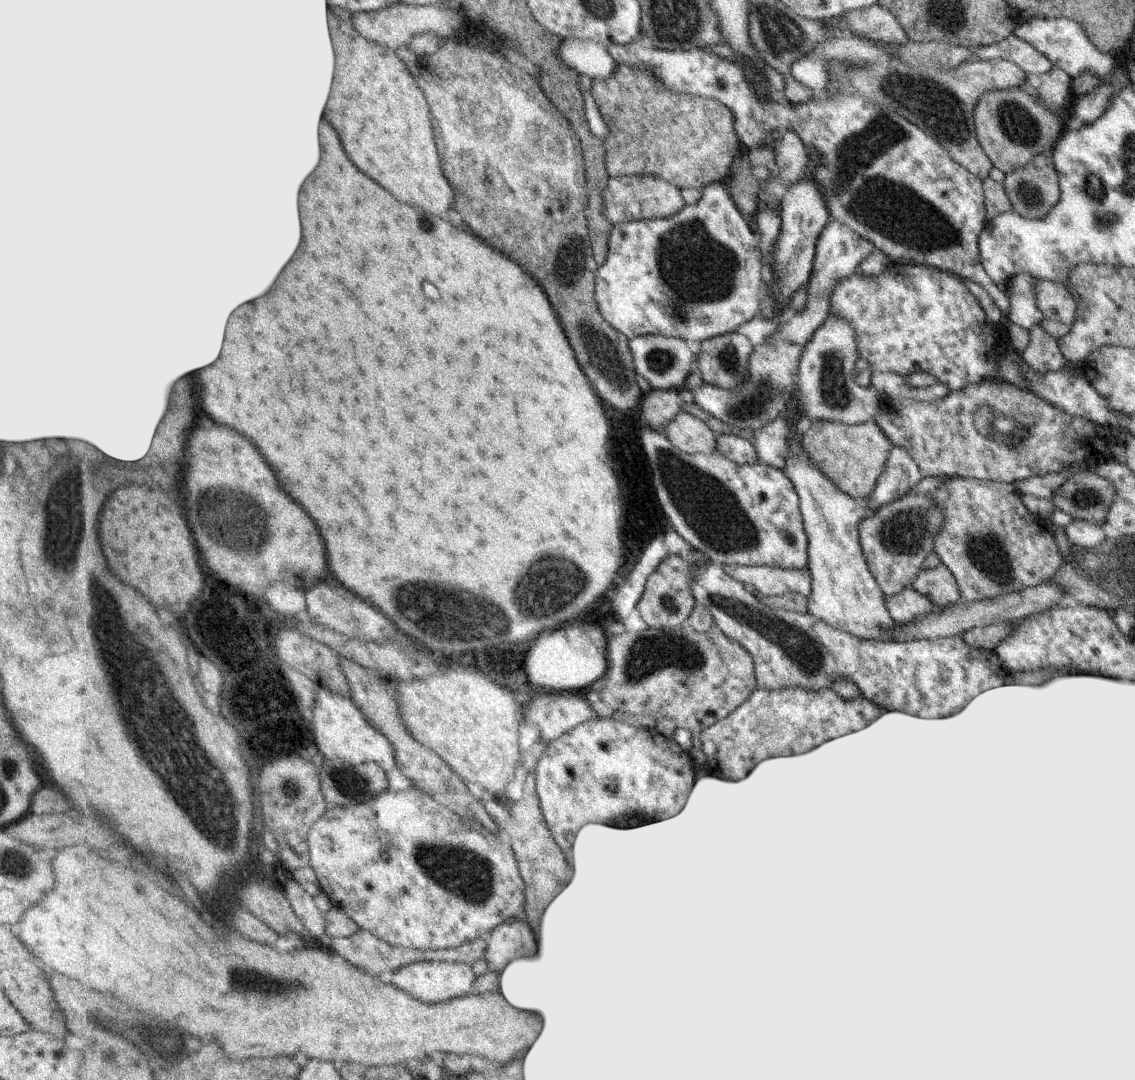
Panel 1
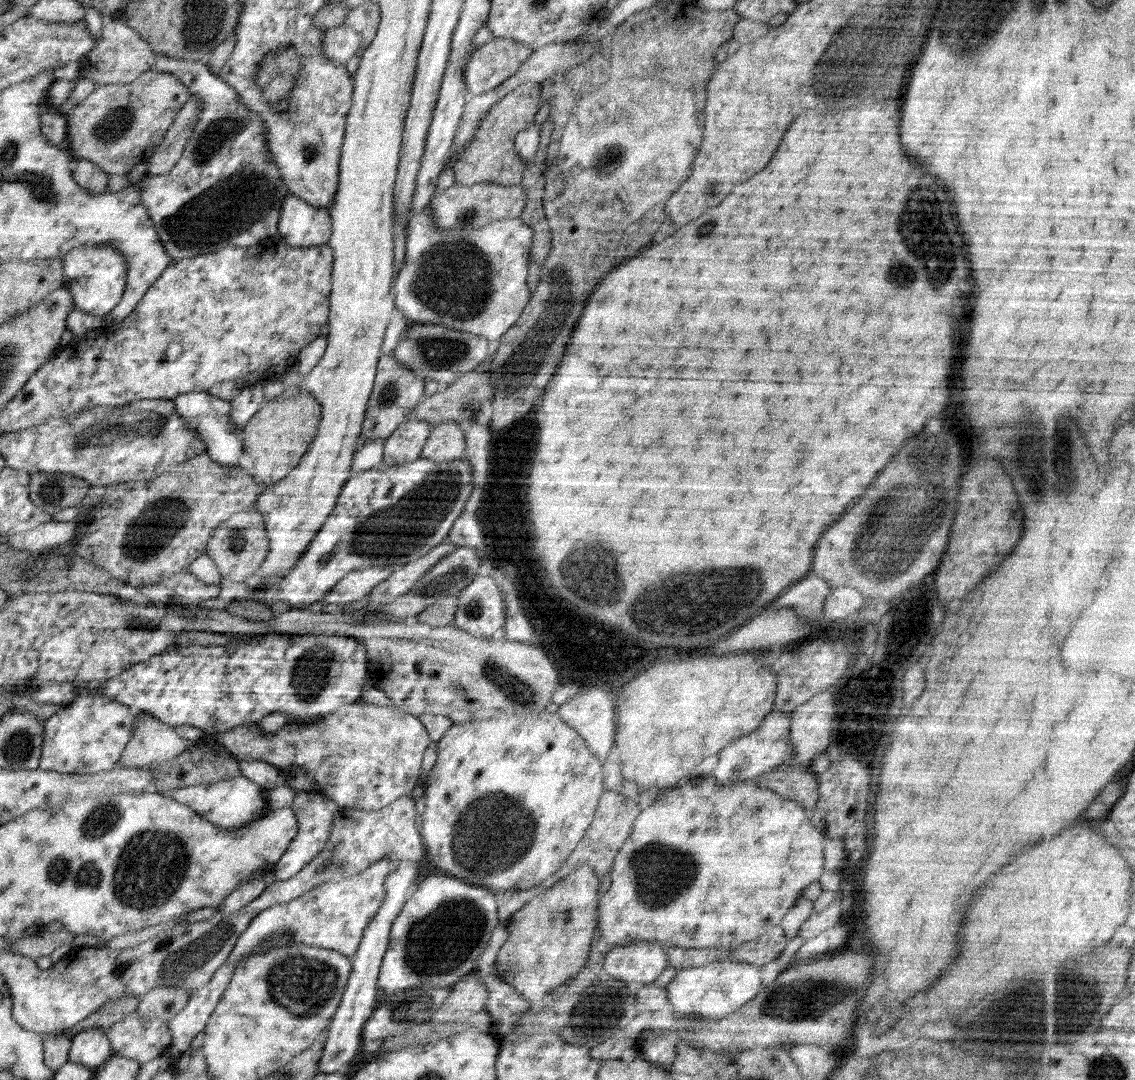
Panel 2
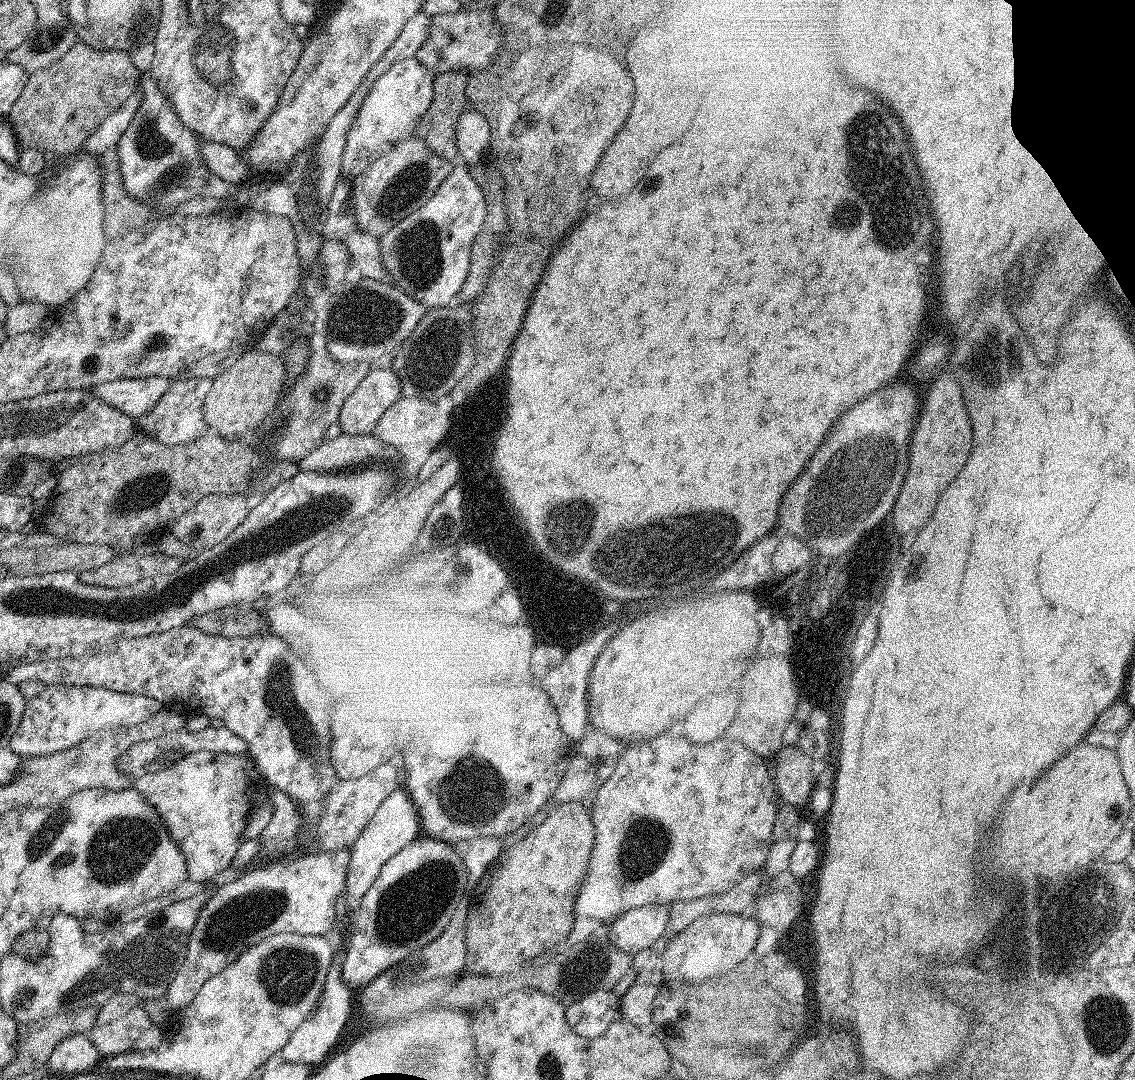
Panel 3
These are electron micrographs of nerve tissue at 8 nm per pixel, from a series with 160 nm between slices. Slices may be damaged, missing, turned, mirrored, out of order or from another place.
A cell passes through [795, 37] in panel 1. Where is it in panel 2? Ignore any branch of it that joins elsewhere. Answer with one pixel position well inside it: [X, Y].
[365, 19]

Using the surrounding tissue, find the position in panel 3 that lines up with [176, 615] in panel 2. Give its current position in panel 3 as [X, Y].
[142, 597]

